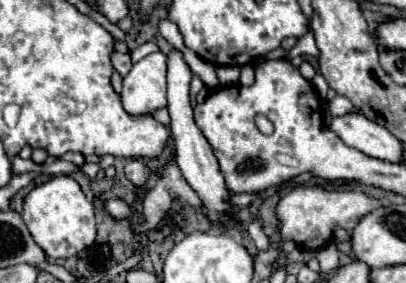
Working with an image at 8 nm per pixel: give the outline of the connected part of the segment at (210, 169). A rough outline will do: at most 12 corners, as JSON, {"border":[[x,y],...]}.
{"border":[[167,56],[169,132],[177,166],[205,216],[237,226],[219,162],[195,124],[191,68]]}

